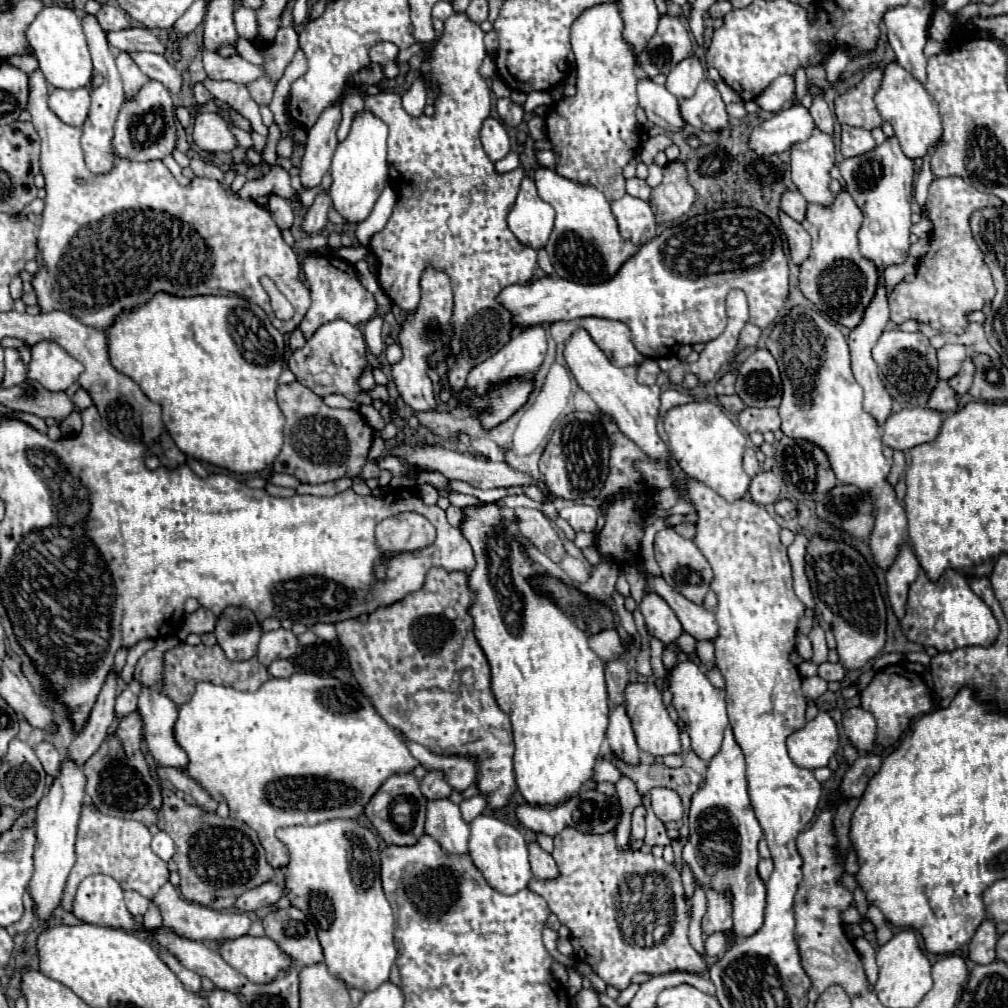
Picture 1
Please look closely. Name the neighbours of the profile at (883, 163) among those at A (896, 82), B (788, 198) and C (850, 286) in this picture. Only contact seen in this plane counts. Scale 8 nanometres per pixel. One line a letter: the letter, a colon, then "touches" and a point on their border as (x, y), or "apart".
A: touches (901, 147)
B: apart
C: touches (859, 227)

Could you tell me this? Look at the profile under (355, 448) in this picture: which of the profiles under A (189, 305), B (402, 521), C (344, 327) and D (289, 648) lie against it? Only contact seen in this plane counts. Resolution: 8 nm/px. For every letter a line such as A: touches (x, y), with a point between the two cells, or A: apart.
A: touches (283, 425)
B: apart
C: touches (308, 388)
D: apart

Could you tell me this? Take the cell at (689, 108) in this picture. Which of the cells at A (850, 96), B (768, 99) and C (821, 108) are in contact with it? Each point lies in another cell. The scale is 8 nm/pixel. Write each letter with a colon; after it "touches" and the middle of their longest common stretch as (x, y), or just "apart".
A: apart
B: apart
C: apart

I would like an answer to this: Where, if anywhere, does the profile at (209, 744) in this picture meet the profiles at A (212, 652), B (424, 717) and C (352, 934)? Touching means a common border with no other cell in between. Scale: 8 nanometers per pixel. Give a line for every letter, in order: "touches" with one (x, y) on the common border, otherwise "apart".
A: touches (224, 685)
B: touches (379, 714)
C: touches (305, 825)

